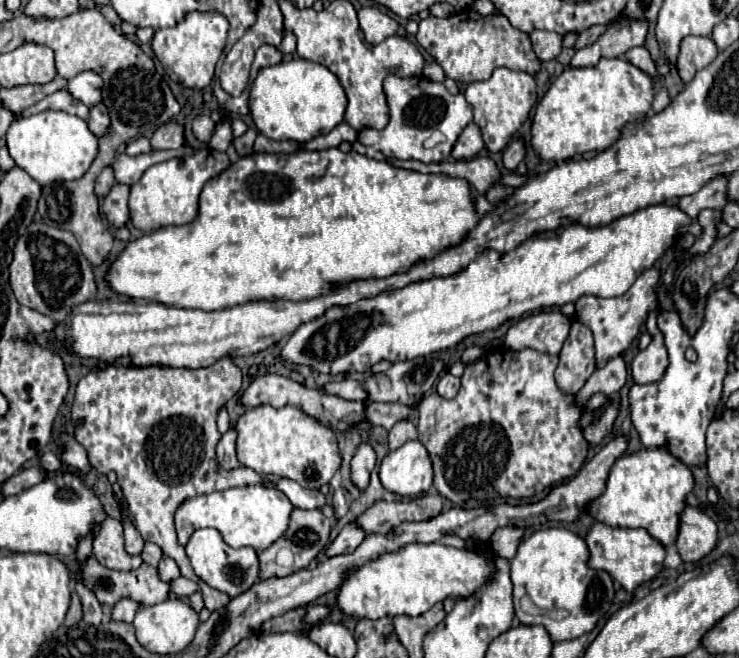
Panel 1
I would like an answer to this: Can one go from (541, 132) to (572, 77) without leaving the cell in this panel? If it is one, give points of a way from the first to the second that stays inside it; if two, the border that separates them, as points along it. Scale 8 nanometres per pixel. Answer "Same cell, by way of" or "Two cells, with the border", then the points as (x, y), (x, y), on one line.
Same cell, by way of (563, 123)

